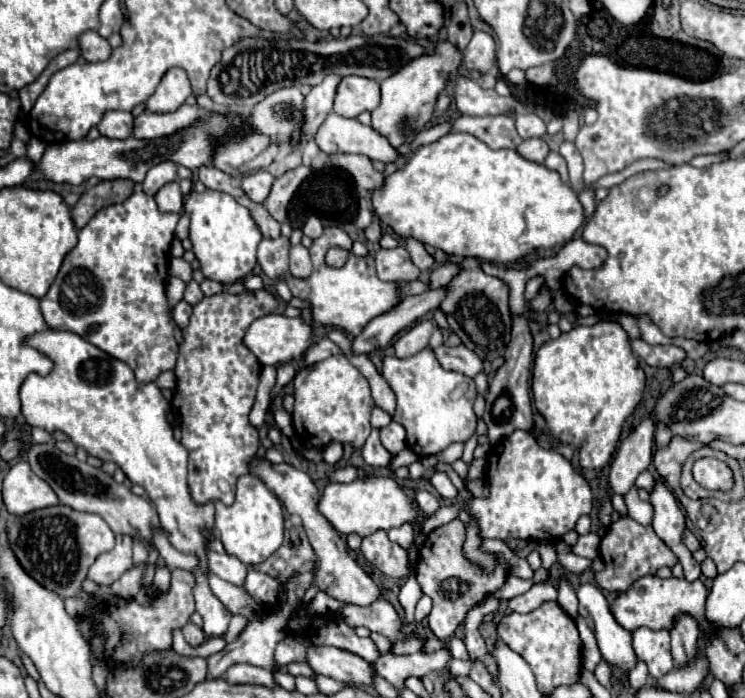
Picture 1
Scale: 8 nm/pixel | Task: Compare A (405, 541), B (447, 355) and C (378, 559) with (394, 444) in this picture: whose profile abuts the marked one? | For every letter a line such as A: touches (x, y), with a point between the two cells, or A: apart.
A: apart
B: apart
C: apart

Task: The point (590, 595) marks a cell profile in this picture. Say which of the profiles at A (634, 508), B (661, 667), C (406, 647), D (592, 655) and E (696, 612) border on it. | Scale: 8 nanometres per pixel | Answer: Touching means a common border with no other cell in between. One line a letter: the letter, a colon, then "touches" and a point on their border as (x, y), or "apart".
A: apart
B: touches (632, 646)
C: apart
D: touches (593, 635)
E: touches (616, 620)

